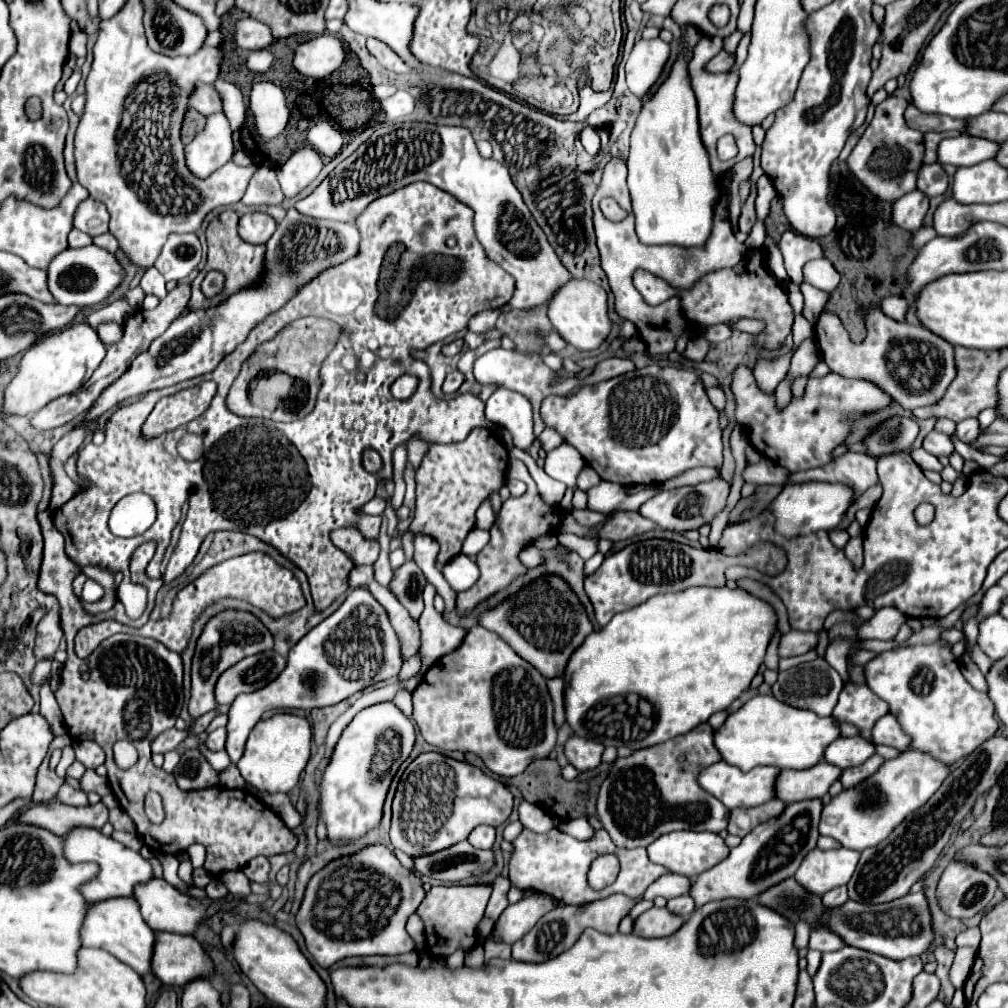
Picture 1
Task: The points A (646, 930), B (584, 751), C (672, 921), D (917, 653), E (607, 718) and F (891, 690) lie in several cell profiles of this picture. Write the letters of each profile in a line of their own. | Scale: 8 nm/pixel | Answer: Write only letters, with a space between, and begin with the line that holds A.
A C
B
D F
E

